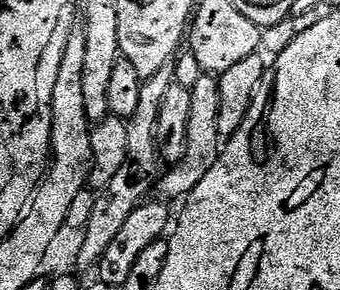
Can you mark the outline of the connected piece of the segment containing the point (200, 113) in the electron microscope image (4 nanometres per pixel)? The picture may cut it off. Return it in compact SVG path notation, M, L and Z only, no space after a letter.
M202 73L191 90L191 120L187 122L187 156L176 164L170 165L162 173L161 181L157 183L156 193L162 199L184 199L215 168L223 149L223 139L219 132L219 84L214 75Z

